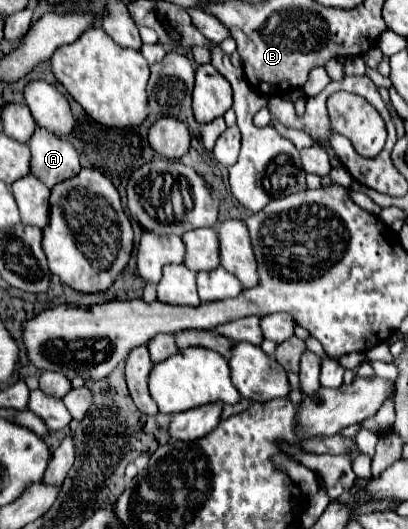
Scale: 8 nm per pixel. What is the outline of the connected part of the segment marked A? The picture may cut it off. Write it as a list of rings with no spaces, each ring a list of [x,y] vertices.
[[[37,127],[31,141],[31,173],[49,189],[81,171],[79,153],[63,137],[55,137],[43,127]]]

